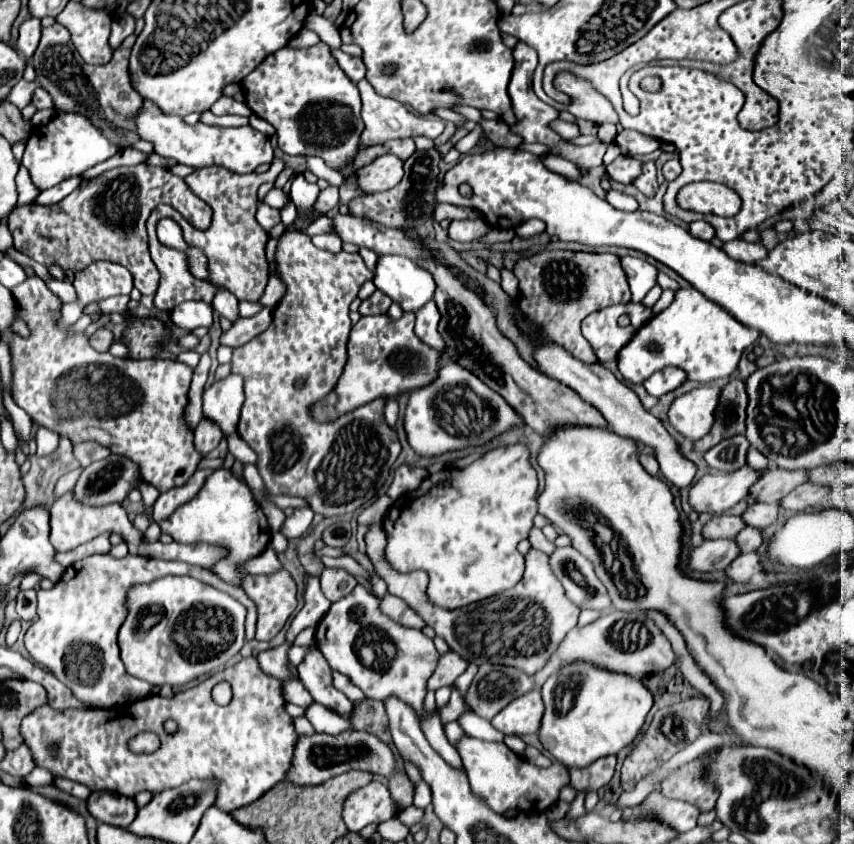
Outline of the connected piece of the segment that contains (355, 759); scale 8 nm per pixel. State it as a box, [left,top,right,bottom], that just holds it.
[286,730,414,810]

